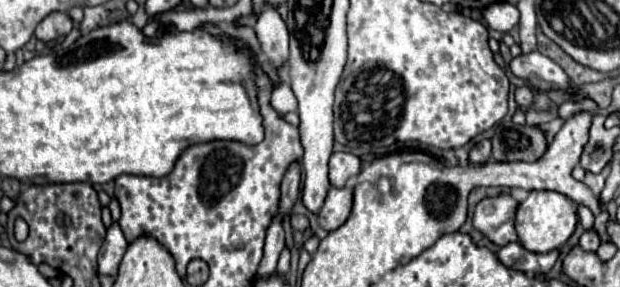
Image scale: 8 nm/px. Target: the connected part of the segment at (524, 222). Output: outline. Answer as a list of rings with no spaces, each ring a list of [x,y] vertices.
[[[530,192],[530,196],[518,206],[516,212],[516,232],[520,238],[520,244],[530,250],[530,252],[550,252],[568,242],[572,236],[574,228],[578,224],[578,214],[576,214],[576,202],[570,200],[568,196],[562,196],[558,192]]]

